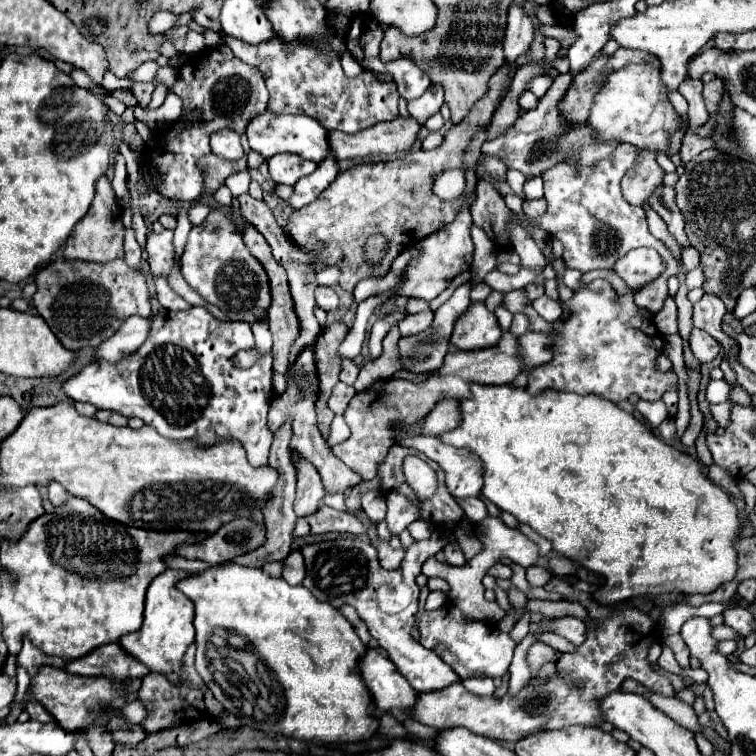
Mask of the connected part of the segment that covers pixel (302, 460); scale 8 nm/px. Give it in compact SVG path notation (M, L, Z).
M291 450L293 456L293 466L297 472L297 498L295 498L295 514L297 516L309 516L313 514L323 496L325 496L325 488L321 482L321 476L317 472L317 468L297 450Z

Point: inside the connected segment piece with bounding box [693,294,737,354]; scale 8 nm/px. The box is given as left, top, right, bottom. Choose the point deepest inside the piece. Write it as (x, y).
(707, 314)

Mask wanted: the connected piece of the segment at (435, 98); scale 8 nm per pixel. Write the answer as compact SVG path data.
M431 86L421 98L417 100L411 100L407 104L407 110L409 114L419 122L419 124L425 124L429 116L437 114L439 108L443 104L443 88L441 86Z

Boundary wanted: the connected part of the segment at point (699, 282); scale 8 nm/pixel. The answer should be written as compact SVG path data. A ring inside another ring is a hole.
M699 264L697 268L693 268L689 274L687 274L687 288L693 290L693 288L703 288L703 282L705 282L705 274L701 270L703 266Z

